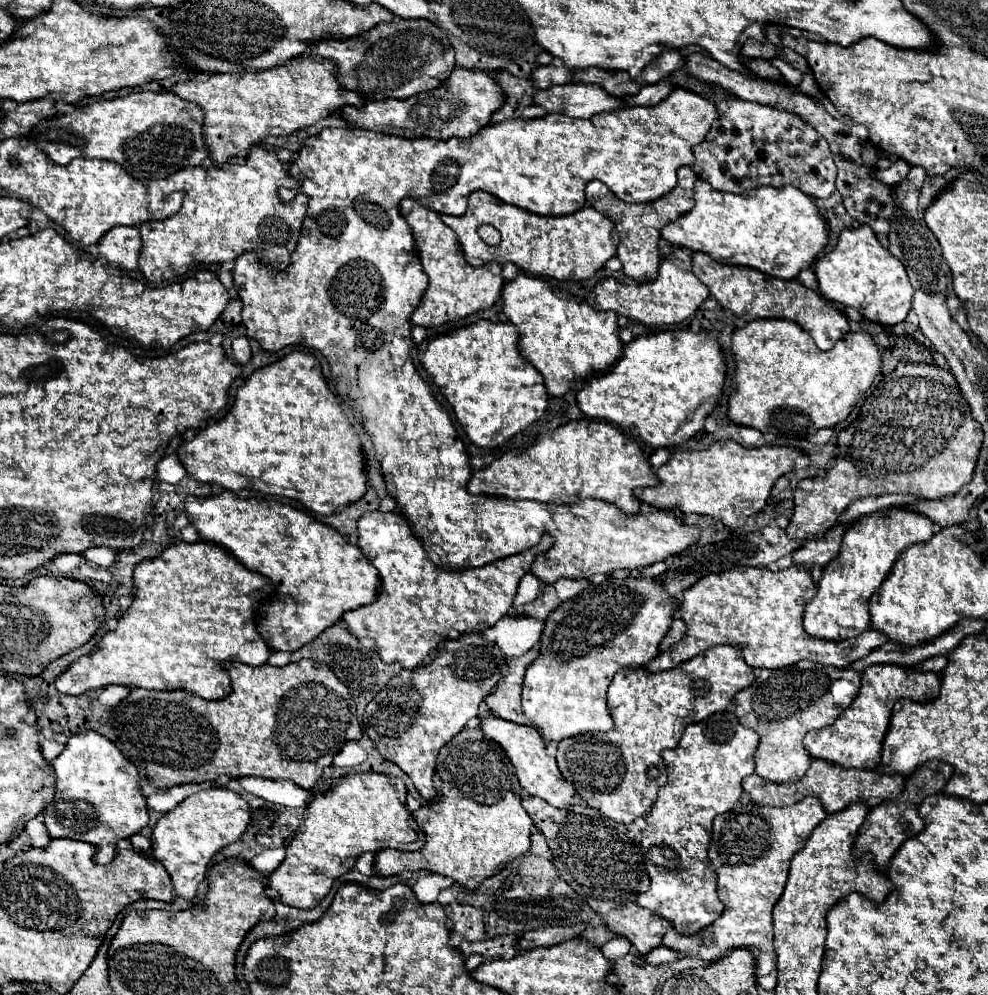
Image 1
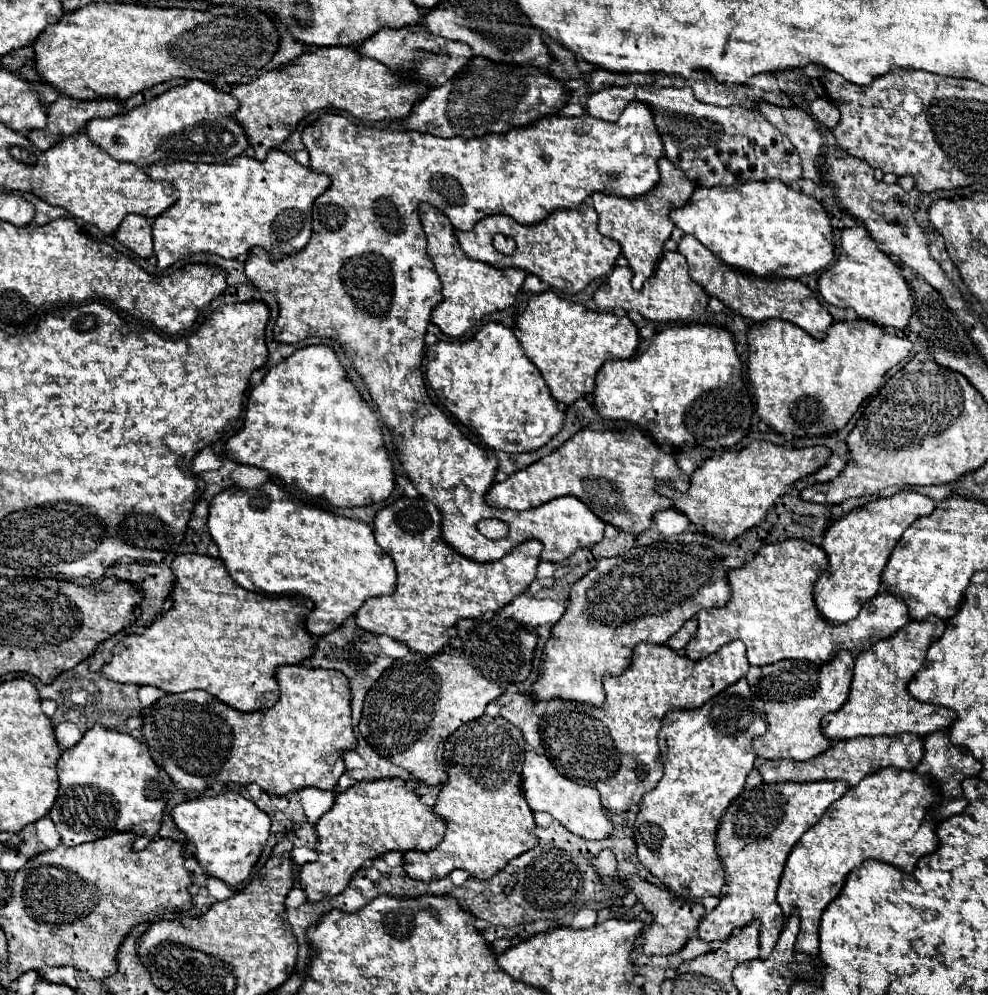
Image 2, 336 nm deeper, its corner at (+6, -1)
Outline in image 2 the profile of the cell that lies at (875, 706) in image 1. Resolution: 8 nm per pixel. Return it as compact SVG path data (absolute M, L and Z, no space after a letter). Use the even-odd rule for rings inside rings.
M927 619L925 623L909 621L893 637L879 641L869 651L855 657L855 675L851 683L849 697L845 705L823 717L823 735L829 741L847 741L853 737L875 737L875 735L899 735L911 733L917 737L927 737L935 731L947 729L955 715L953 711L937 705L927 705L915 701L907 693L907 683L925 665L927 649L931 647L937 631L945 629L943 619Z

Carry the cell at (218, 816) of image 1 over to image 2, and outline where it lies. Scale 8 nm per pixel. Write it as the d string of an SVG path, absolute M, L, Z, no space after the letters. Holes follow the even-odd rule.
M235 791L217 797L197 797L183 801L171 811L171 819L195 845L193 855L203 871L209 877L215 877L231 887L237 887L249 877L251 867L255 865L267 843L271 827L269 815Z

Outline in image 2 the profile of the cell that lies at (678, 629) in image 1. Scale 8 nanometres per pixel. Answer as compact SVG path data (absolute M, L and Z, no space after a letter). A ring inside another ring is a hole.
M689 619L689 623L685 623L685 627L681 627L681 631L677 631L669 641L667 641L667 647L673 649L673 651L683 651L683 647L691 641L691 637L695 635L697 631L697 619Z

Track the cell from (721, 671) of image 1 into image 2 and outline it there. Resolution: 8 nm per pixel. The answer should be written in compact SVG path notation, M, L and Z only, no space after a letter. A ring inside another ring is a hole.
M743 641L727 643L701 661L691 661L685 655L671 651L667 645L639 643L635 651L641 651L641 655L633 655L631 665L623 675L603 679L607 693L603 709L583 709L581 703L547 703L545 717L539 723L545 755L555 765L555 769L579 785L595 787L601 793L603 807L615 815L629 811L631 805L637 805L647 791L655 789L663 775L663 763L657 749L657 731L663 715L671 709L695 709L705 705L711 697L743 679L749 671Z

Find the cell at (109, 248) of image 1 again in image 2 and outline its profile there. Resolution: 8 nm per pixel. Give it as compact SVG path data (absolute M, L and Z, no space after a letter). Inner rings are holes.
M127 215L115 231L115 239L131 249L137 257L151 257L153 253L151 221L141 215Z

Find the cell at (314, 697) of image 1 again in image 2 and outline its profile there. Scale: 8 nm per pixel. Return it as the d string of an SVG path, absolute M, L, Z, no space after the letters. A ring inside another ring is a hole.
M281 665L275 669L281 689L279 701L265 711L241 713L221 703L205 691L185 691L165 695L151 707L141 711L141 737L149 745L151 755L173 779L177 789L201 791L215 781L231 781L237 785L257 783L263 791L285 795L303 787L333 789L345 773L343 753L357 747L351 729L351 691L349 681L335 669L307 669L303 665Z

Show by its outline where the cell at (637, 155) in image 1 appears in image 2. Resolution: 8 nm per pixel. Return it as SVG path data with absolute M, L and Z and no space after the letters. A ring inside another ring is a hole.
M633 101L625 107L625 111L621 113L619 121L617 123L607 123L607 121L601 121L601 119L593 119L591 115L581 115L581 117L543 117L539 119L532 126L519 127L511 129L503 135L495 135L495 133L489 133L485 137L471 137L471 139L465 139L465 137L451 137L451 139L443 139L443 137L435 137L435 135L423 135L423 133L417 133L417 131L381 131L381 129L374 126L363 126L362 123L355 123L345 119L343 115L321 115L315 123L311 123L309 127L305 127L303 131L303 143L305 143L305 149L309 151L311 155L311 161L309 161L309 167L317 173L325 173L329 179L331 179L331 187L329 191L325 191L315 203L313 203L313 233L311 233L311 239L309 243L305 245L303 251L299 251L293 259L281 259L281 261L273 262L267 253L261 249L261 247L253 247L249 251L249 259L245 261L245 275L251 279L251 283L255 285L257 291L261 293L273 293L279 301L279 317L275 321L275 327L273 327L273 335L275 335L275 341L279 343L299 343L303 341L305 337L325 337L325 339L331 339L335 343L341 345L341 349L345 351L345 355L349 357L351 365L355 367L355 371L361 375L361 379L365 381L369 393L371 393L371 399L373 403L377 405L379 413L381 413L381 419L385 421L387 429L391 432L394 441L397 441L397 456L409 477L409 481L413 483L413 487L427 499L431 501L439 513L441 513L441 537L449 543L449 547L453 547L459 555L467 557L467 559L473 559L477 563L489 563L489 561L497 561L501 557L505 557L513 547L517 547L519 543L523 541L529 541L529 539L539 539L543 545L541 552L541 560L551 561L551 563L561 563L563 559L571 557L577 549L583 549L583 547L589 547L589 545L595 545L603 539L603 529L605 529L605 521L603 519L597 519L597 515L577 497L557 497L545 505L539 505L534 509L521 511L515 511L511 509L497 509L489 507L485 503L485 491L493 485L493 477L495 477L495 471L497 471L497 457L495 453L491 451L485 451L483 447L471 443L461 431L459 427L445 419L445 415L439 411L437 405L433 405L433 401L429 399L427 395L427 389L425 389L425 381L423 381L423 373L421 373L421 361L423 361L423 349L425 349L425 329L431 321L431 309L437 301L441 301L441 283L439 283L439 277L425 253L425 233L423 233L423 227L419 223L419 217L417 217L417 205L421 201L427 201L431 203L433 207L437 207L441 213L445 213L449 217L449 221L455 225L455 229L461 229L461 231L469 231L473 229L473 225L483 219L485 215L495 215L495 213L505 213L509 217L513 217L517 223L521 225L533 225L533 223L539 223L543 221L545 217L549 217L553 211L557 209L577 209L591 193L595 191L601 191L601 193L609 193L609 195L617 195L617 197L641 197L645 195L647 191L651 191L657 181L659 181L659 167L657 167L657 161L663 157L663 141L661 141L661 135L655 127L655 121L653 121L653 111L649 105L641 103L641 101ZM489 517L495 517L495 519L501 519L505 521L511 529L509 529L509 535L505 539L499 539L499 541L491 541L487 537L483 537L479 531L477 531L477 523L481 519L489 519Z

